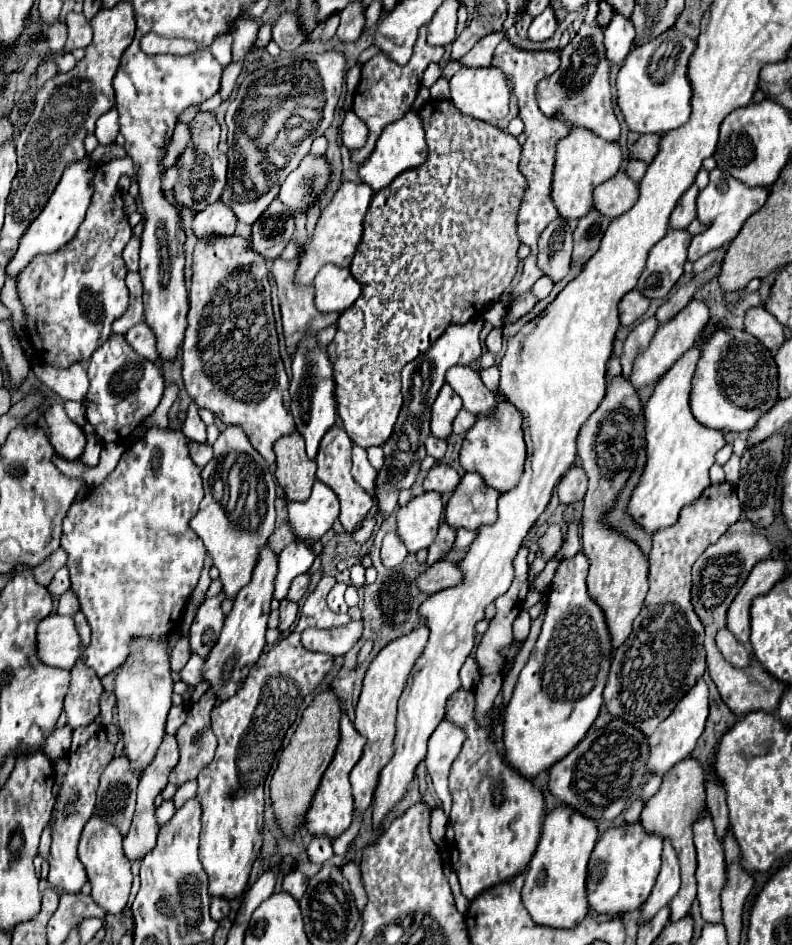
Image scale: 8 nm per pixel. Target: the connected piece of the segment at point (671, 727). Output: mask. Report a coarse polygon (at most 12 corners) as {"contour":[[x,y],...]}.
{"contour":[[700,679],[648,739],[648,773],[692,755],[708,717]]}

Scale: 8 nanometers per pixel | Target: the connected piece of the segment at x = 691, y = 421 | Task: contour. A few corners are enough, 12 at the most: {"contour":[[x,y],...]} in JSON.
{"contour":[[700,341],[644,405],[626,513],[654,535],[710,485],[722,431],[690,413]]}

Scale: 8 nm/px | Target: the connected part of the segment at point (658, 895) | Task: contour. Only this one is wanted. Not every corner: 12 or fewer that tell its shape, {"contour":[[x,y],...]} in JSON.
{"contour":[[664,839],[662,869],[638,925],[670,905],[680,889],[678,857]]}

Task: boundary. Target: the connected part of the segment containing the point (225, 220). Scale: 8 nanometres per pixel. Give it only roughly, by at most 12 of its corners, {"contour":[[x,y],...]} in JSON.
{"contour":[[222,201],[192,221],[196,239],[234,235],[236,217]]}

